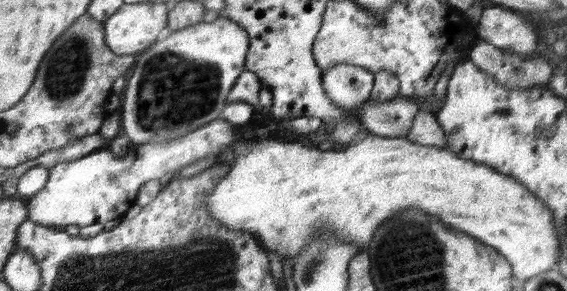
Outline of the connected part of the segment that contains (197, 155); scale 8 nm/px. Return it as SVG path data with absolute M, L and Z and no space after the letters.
M224 119L214 120L212 124L206 124L202 128L198 128L196 130L188 132L186 136L181 136L180 138L175 138L174 140L169 140L168 142L162 142L160 144L156 143L148 143L142 145L132 146L128 151L126 156L121 156L120 158L116 158L106 147L100 150L93 151L90 155L84 156L82 159L75 160L74 162L64 162L62 164L57 164L54 168L49 170L49 177L46 181L46 184L33 196L26 200L29 209L28 218L31 221L34 221L36 224L42 224L42 226L68 226L68 224L78 224L78 226L90 226L96 223L105 224L108 220L114 220L115 218L124 218L124 214L128 212L128 208L134 204L134 200L136 200L136 194L138 194L138 188L144 184L144 182L148 182L148 180L158 180L160 176L164 176L164 174L170 174L174 172L174 174L178 175L180 170L184 168L184 166L188 166L188 164L194 164L196 160L200 160L200 158L206 158L206 156L210 156L210 154L215 154L216 156L225 153L228 153L232 150L232 148L236 145L236 134L234 134L234 130L232 130L232 126L230 126L229 122L224 122Z

